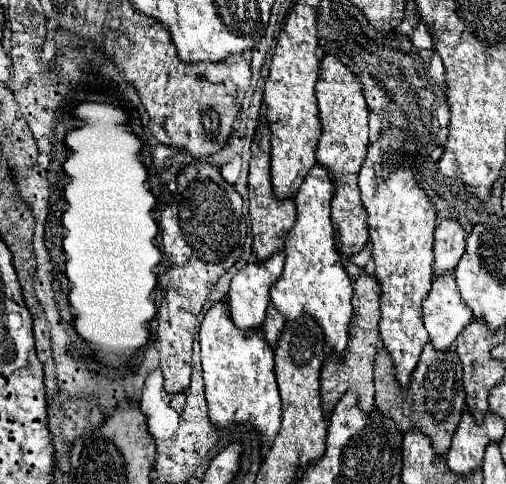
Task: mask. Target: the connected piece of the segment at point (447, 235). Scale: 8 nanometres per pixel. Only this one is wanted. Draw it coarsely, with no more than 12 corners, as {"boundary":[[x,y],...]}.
{"boundary":[[457,219],[435,229],[433,271],[455,271],[465,251],[465,229]]}

